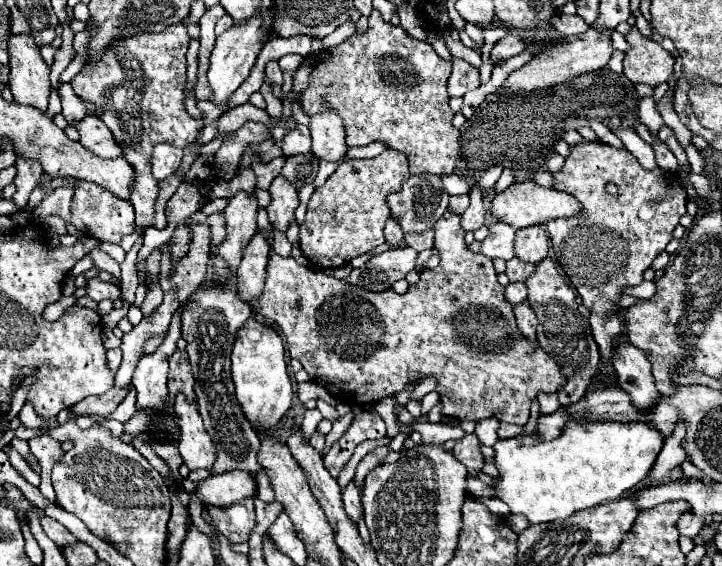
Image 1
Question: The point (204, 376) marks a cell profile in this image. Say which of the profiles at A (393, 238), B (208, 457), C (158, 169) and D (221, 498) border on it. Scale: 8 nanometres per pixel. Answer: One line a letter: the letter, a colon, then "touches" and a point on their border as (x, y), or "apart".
A: apart
B: touches (211, 440)
C: apart
D: touches (226, 472)

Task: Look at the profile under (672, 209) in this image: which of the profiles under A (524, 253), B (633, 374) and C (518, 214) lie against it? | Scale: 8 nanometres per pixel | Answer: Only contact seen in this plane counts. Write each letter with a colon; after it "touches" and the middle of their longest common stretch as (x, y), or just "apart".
A: touches (549, 239)
B: touches (614, 352)
C: touches (571, 196)

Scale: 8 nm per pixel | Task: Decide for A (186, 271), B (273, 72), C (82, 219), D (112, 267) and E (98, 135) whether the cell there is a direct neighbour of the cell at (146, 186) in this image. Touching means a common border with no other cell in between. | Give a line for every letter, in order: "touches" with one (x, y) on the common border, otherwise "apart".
A: apart
B: touches (267, 63)
C: touches (134, 213)
D: apart
E: touches (113, 135)

